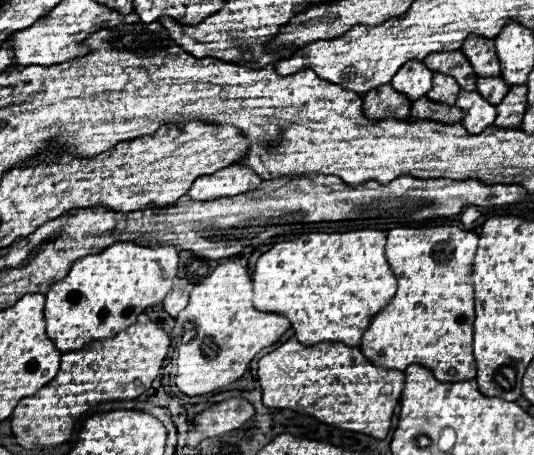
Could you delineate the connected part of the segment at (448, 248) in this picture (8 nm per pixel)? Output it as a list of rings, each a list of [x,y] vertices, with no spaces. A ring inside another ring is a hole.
[[[435,225],[435,227],[395,227],[387,233],[385,257],[397,279],[397,295],[391,305],[375,315],[369,329],[363,335],[361,351],[367,359],[379,367],[389,367],[405,371],[409,365],[417,363],[427,367],[437,381],[455,383],[475,379],[475,357],[473,357],[473,257],[477,251],[479,235],[473,231],[463,231],[455,225]]]

